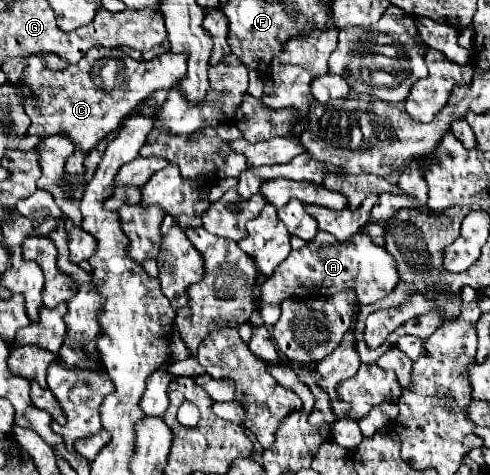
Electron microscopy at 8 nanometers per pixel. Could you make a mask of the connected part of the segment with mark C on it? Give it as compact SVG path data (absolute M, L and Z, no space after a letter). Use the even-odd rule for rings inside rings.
M91 48L75 66L53 70L41 56L29 56L29 64L17 82L23 96L23 110L31 118L29 134L43 140L45 136L53 136L53 132L65 132L77 144L77 152L65 164L65 178L75 188L83 180L83 158L89 148L115 130L121 118L151 92L175 88L187 74L187 58L187 54L169 54L149 62L137 62L117 48Z

